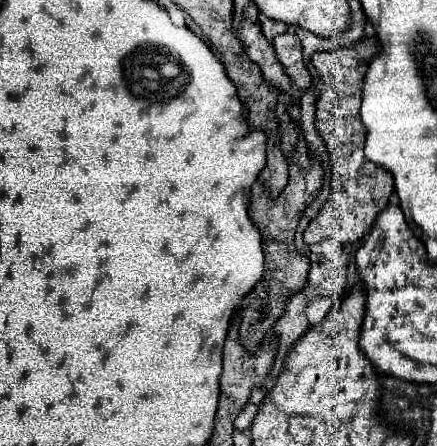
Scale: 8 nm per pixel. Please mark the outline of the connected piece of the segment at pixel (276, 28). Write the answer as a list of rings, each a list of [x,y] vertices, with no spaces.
[[[261,19],[261,31],[263,31],[263,35],[265,35],[265,39],[269,39],[269,41],[273,41],[275,39],[275,35],[279,35],[279,33],[285,33],[287,31],[287,25],[285,23],[281,23],[281,21],[275,21],[275,19]]]

